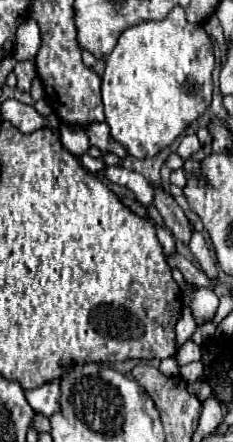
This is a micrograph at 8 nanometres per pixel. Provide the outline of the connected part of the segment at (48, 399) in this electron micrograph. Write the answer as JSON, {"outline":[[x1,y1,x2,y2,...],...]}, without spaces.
{"outline":[[50,381,38,389,26,391,26,401,36,413,42,413,46,417,58,413,58,381]]}

